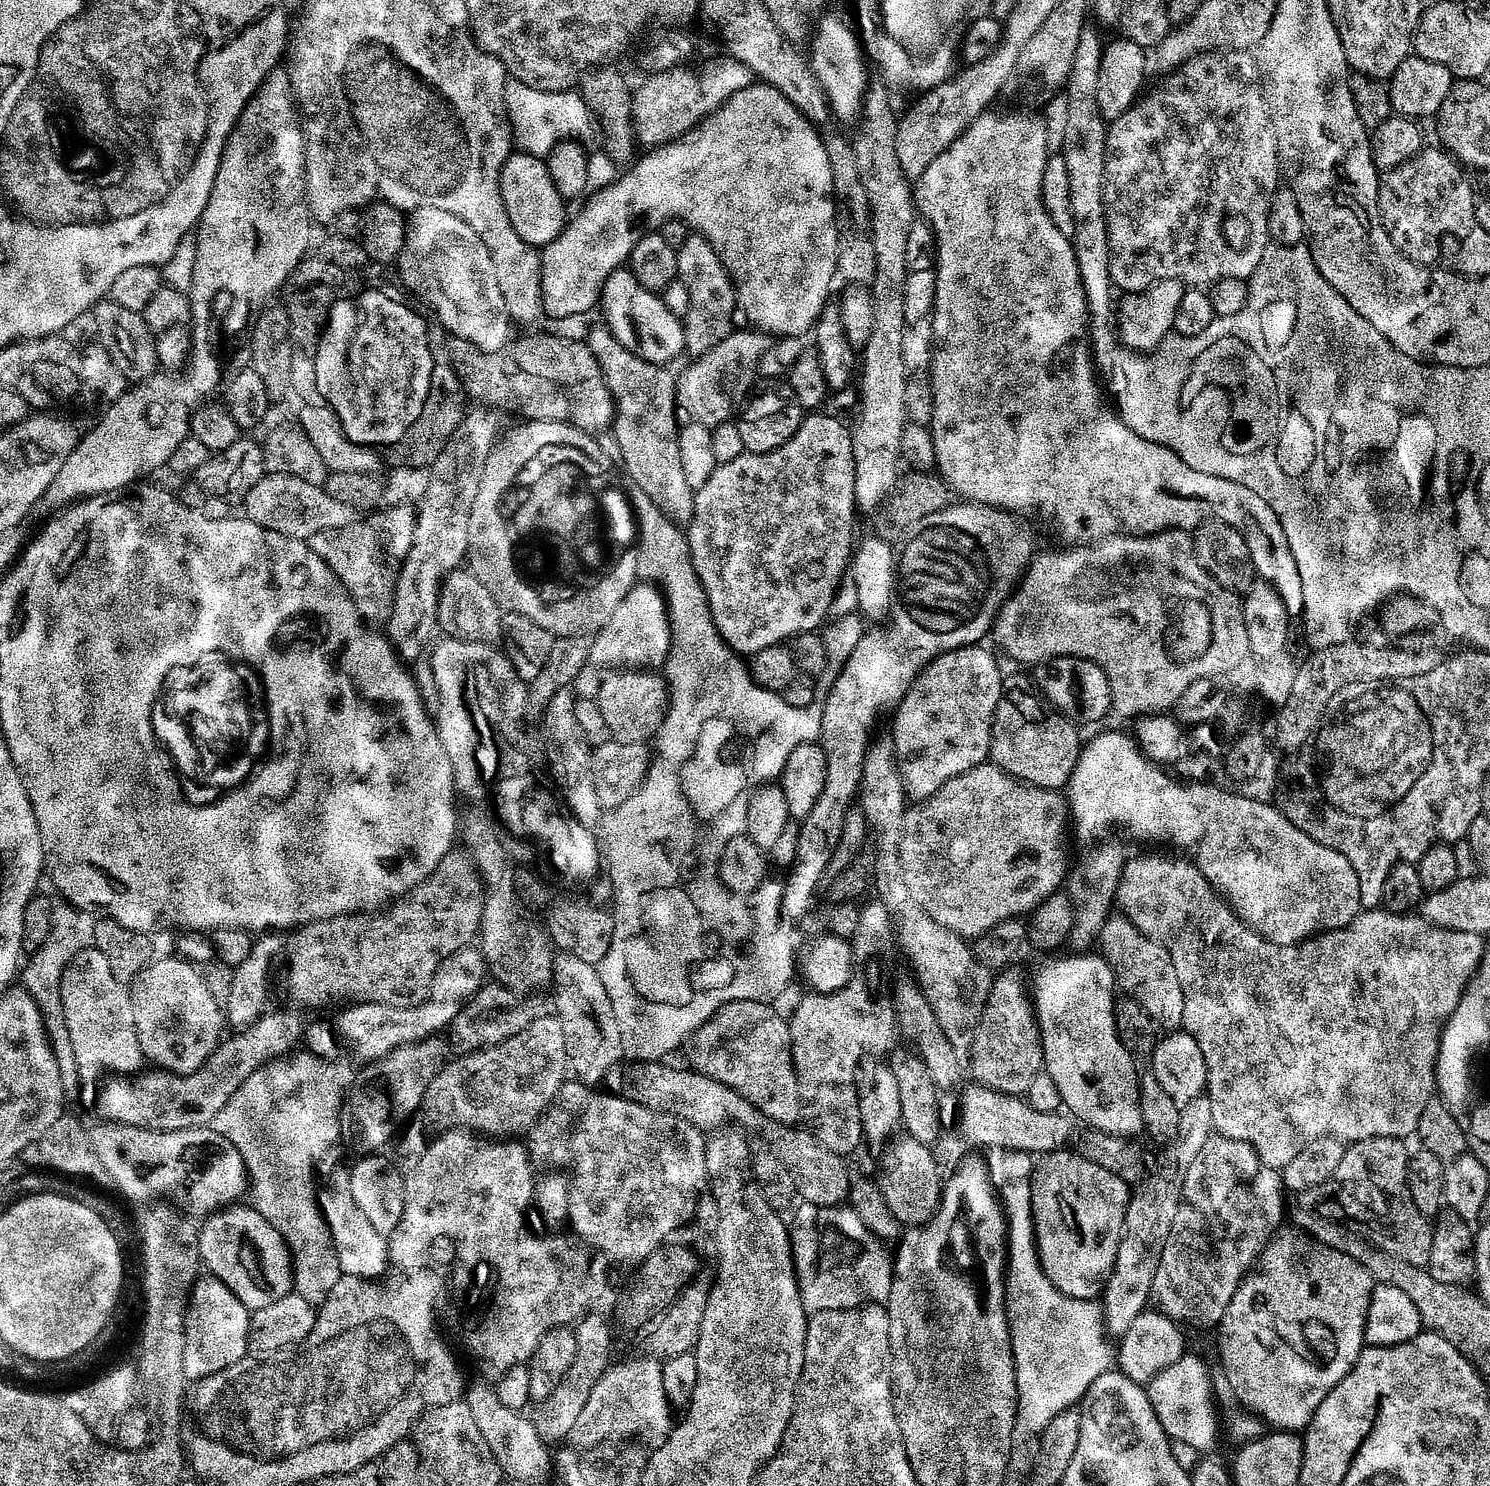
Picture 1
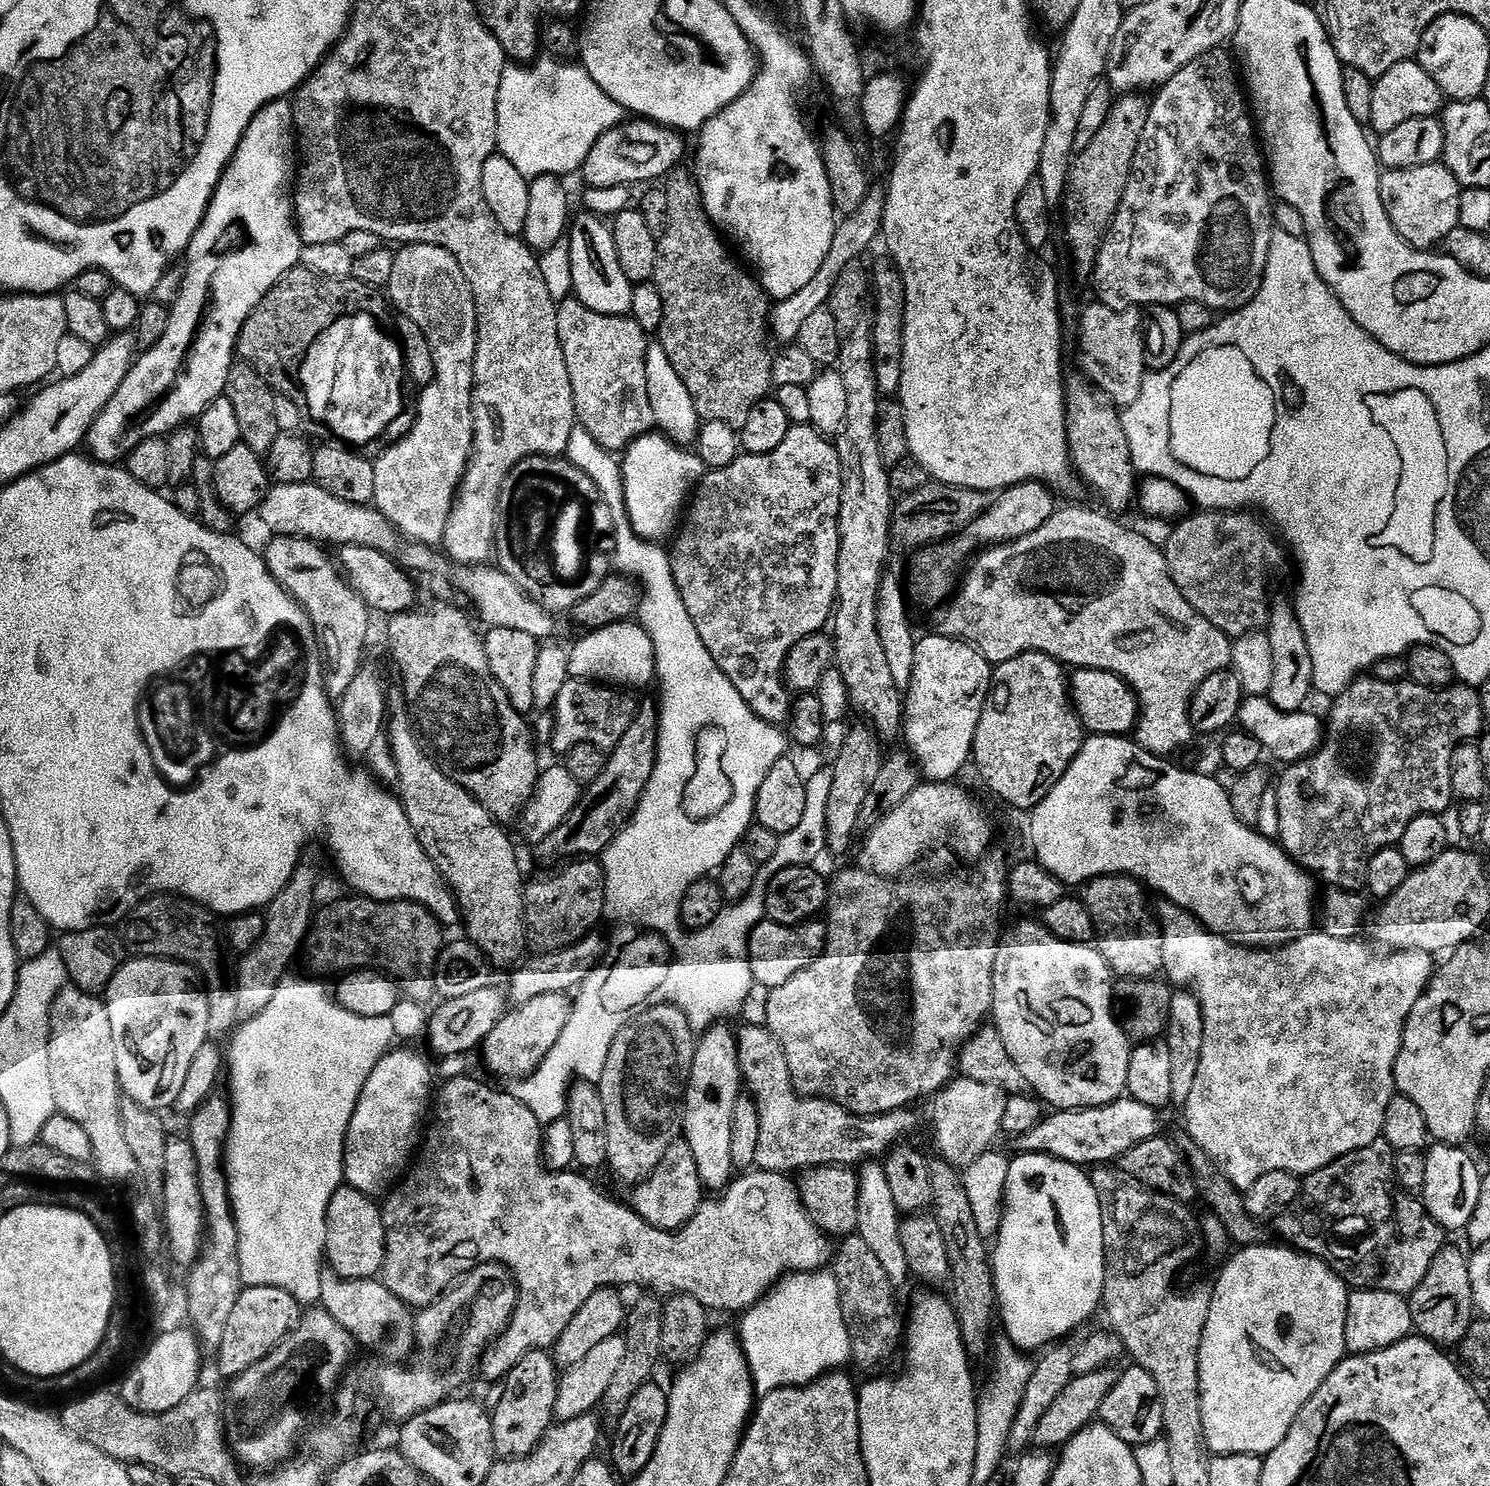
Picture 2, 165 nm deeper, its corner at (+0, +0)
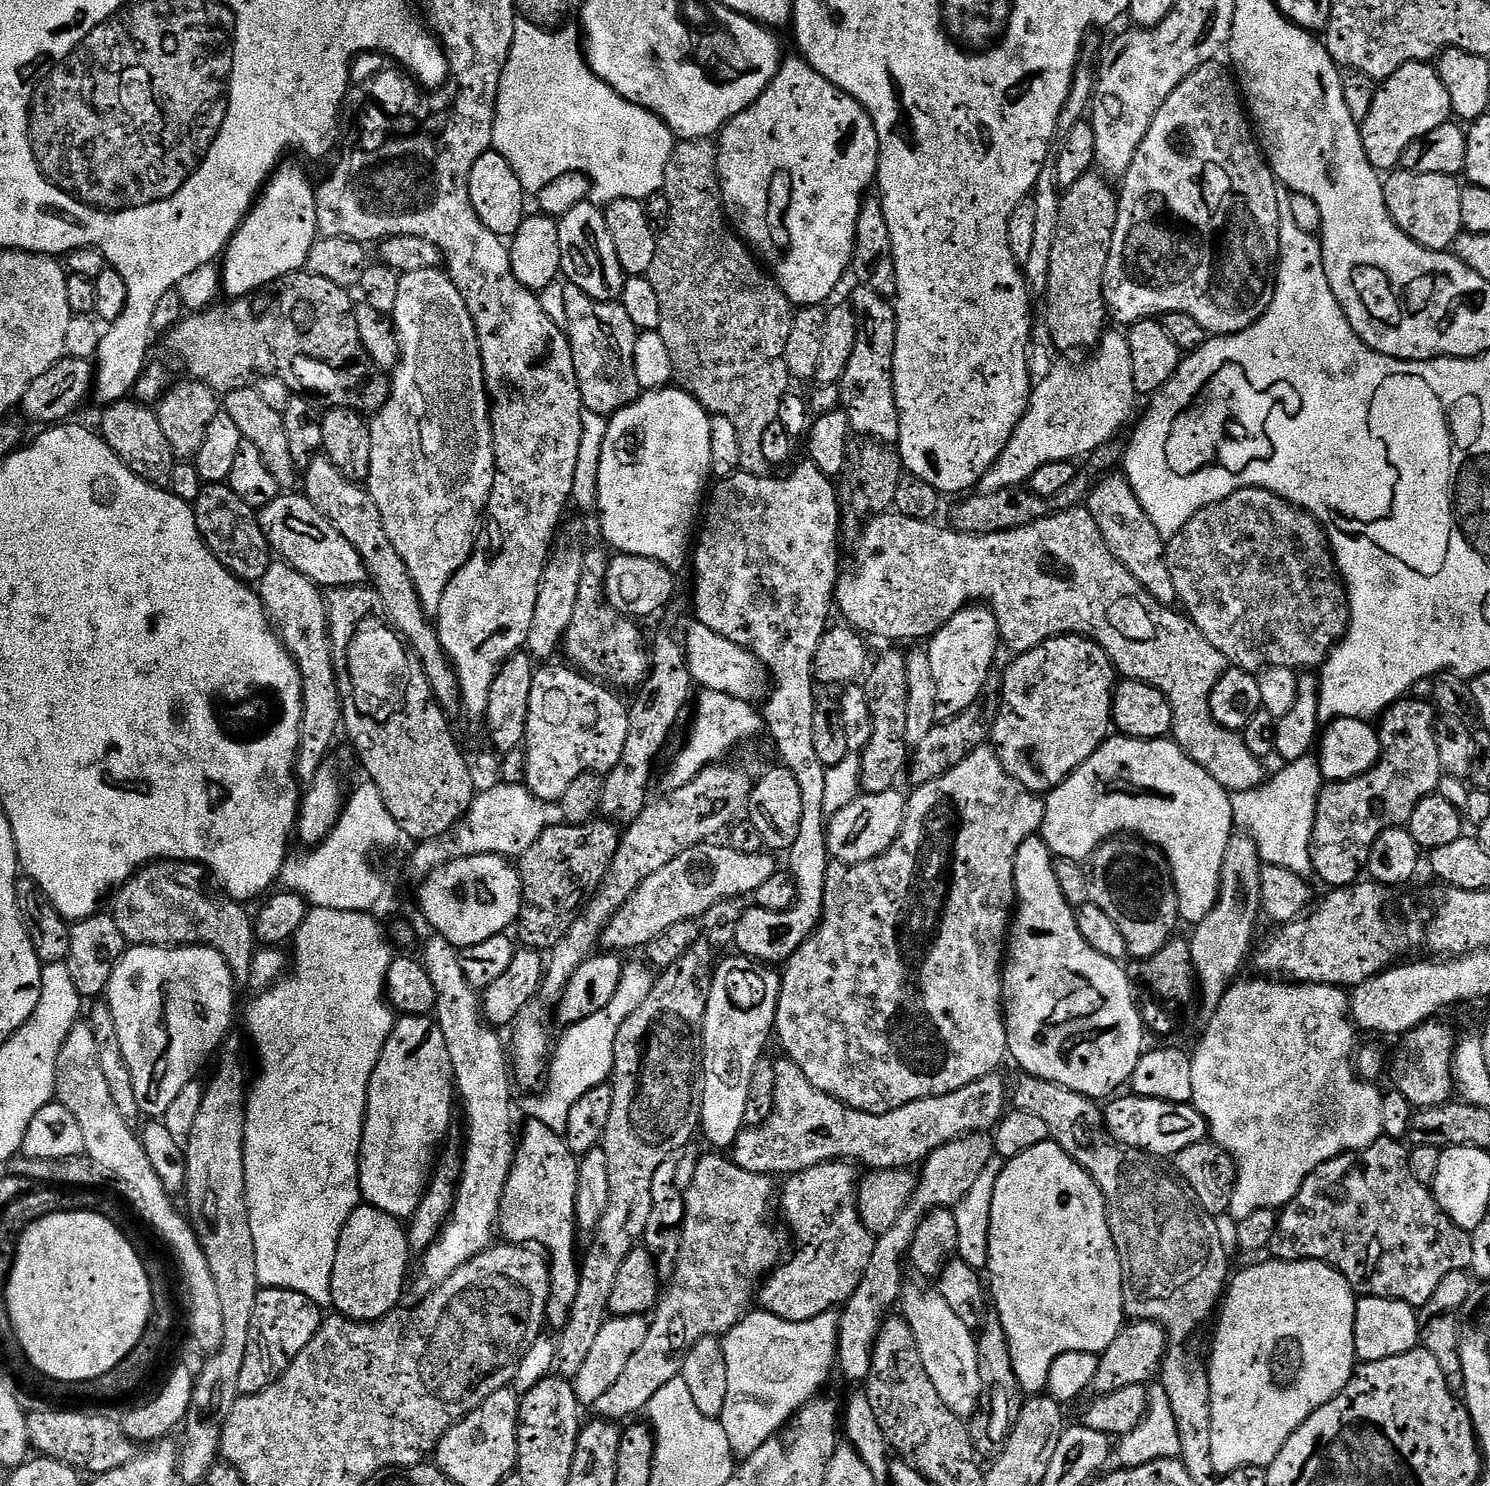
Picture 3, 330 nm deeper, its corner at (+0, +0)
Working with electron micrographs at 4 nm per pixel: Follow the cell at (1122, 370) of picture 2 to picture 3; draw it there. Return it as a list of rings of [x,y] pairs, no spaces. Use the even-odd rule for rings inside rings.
[[[1111,330],[1105,331],[1099,337],[1095,348],[1096,353],[1089,360],[1084,360],[1081,364],[1056,364],[1045,374],[1044,380],[1037,384],[1035,381],[1024,417],[1018,422],[1011,438],[1004,443],[1000,457],[992,463],[992,469],[979,482],[981,493],[1027,485],[1032,475],[1050,462],[1076,462],[1079,461],[1079,456],[1091,457],[1093,452],[1105,447],[1109,443],[1108,439],[1127,422],[1128,415],[1132,412],[1132,396],[1134,397],[1127,335],[1120,333],[1119,336]]]

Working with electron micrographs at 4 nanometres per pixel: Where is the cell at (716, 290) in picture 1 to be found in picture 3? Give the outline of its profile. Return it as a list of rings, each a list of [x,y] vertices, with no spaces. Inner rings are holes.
[[[711,139],[680,140],[673,147],[670,158],[666,162],[666,174],[664,175],[664,187],[662,189],[662,196],[668,199],[668,225],[665,226],[664,233],[662,231],[659,233],[656,249],[654,250],[654,260],[650,262],[650,270],[646,277],[650,286],[654,288],[654,293],[657,295],[658,306],[660,307],[660,326],[658,331],[662,342],[666,342],[666,350],[670,354],[675,383],[683,388],[685,392],[690,393],[712,416],[730,418],[730,422],[734,424],[734,430],[738,432],[739,469],[752,473],[755,476],[763,476],[766,472],[766,465],[760,453],[762,434],[768,429],[769,424],[776,420],[779,404],[790,388],[788,387],[788,384],[790,385],[790,377],[788,375],[788,367],[784,361],[784,355],[786,354],[788,335],[792,329],[794,308],[788,297],[784,295],[780,285],[761,267],[757,257],[750,251],[747,243],[733,231],[729,221],[726,219],[726,213],[720,199],[720,182],[716,175],[716,150],[717,145]]]

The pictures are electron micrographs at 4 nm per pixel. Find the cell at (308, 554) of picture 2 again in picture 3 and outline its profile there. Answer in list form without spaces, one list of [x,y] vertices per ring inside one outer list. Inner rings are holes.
[[[272,562],[266,574],[258,583],[258,595],[264,604],[271,623],[274,625],[281,644],[292,654],[296,668],[300,672],[300,695],[302,711],[300,713],[300,747],[296,750],[295,775],[299,783],[311,785],[316,775],[325,767],[324,759],[332,748],[332,739],[336,736],[336,727],[342,724],[342,688],[336,685],[336,668],[332,665],[334,651],[329,646],[329,622],[326,596],[313,580],[307,580],[302,573],[296,572],[283,562]]]

